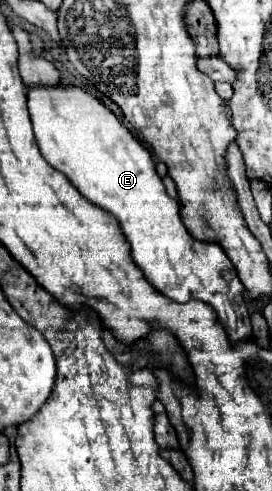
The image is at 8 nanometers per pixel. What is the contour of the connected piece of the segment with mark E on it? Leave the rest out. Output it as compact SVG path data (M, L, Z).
M33 86L33 88L29 88L29 92L27 92L27 107L35 140L37 140L41 156L43 156L43 158L45 158L55 170L63 172L63 174L69 178L69 182L75 184L75 188L77 188L77 190L79 190L79 192L81 192L91 204L99 206L101 210L105 210L105 212L109 212L109 214L113 214L113 216L117 218L117 222L119 222L119 226L121 226L121 232L125 234L125 238L127 238L127 242L129 242L129 246L131 246L131 258L133 258L133 262L139 266L139 270L145 274L147 282L149 282L151 286L155 286L157 292L161 292L163 296L167 296L167 298L173 300L173 302L203 300L205 304L215 306L215 312L217 312L217 316L219 316L219 322L225 326L229 340L231 340L231 342L237 342L237 340L249 340L253 328L251 328L249 310L247 310L247 304L245 304L245 298L243 298L243 290L245 290L245 286L241 284L241 280L239 280L239 276L237 276L237 270L233 268L231 260L227 258L227 254L223 252L223 248L221 248L219 244L215 244L215 242L201 242L201 240L195 240L195 238L189 234L189 230L185 228L185 224L183 224L183 220L181 220L181 214L179 214L179 202L173 200L173 198L165 192L165 186L163 186L159 174L155 172L155 162L153 162L149 150L147 150L147 148L145 148L145 146L143 146L143 144L141 144L141 142L139 142L139 140L137 140L137 138L135 138L135 136L133 136L133 134L131 134L131 132L129 132L129 130L127 130L127 128L115 118L115 114L113 114L109 108L105 108L97 98L89 96L87 92L83 92L83 90L77 88L77 86L55 86L55 88Z

